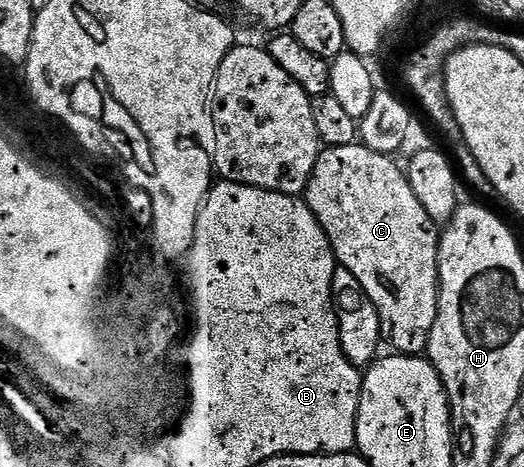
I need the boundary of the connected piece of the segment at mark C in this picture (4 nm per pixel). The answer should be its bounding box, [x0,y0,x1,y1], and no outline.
[306,142,440,355]

